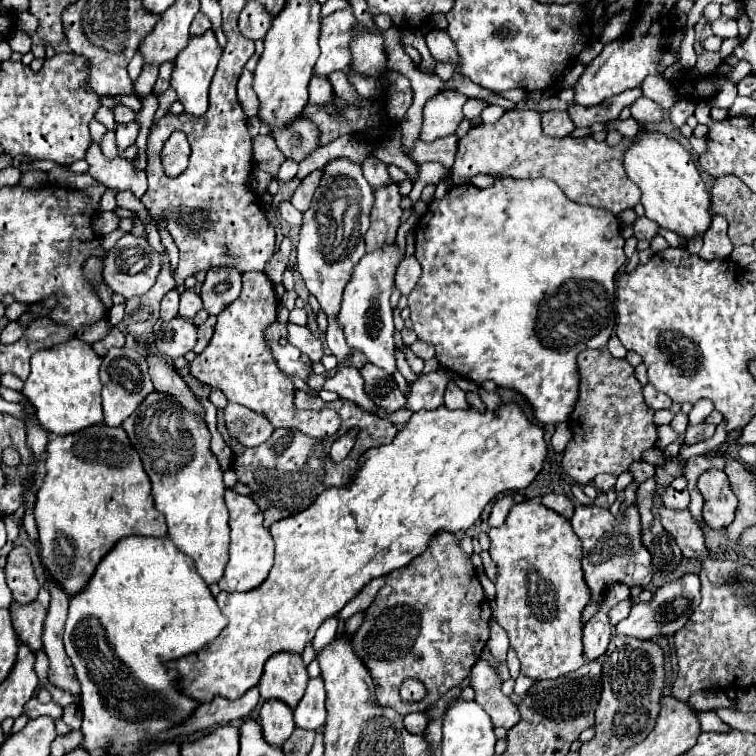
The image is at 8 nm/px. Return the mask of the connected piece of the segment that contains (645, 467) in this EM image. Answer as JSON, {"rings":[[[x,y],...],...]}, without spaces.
{"rings":[[[639,460],[630,465],[629,471],[633,473],[634,481],[641,485],[650,477],[655,477],[656,468],[654,465]]]}

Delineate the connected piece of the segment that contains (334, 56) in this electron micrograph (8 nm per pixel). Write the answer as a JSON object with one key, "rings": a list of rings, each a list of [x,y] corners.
{"rings":[[[351,8],[337,10],[321,20],[321,34],[319,34],[319,48],[321,56],[315,66],[317,76],[327,76],[335,70],[345,70],[351,62],[351,32],[367,32],[363,24],[357,22]]]}

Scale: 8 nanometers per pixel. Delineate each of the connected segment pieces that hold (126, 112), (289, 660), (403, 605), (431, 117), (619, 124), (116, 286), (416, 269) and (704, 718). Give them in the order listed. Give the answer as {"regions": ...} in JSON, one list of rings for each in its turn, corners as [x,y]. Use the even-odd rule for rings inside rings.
{"regions":[[[[117,106],[113,112],[115,112],[115,122],[117,122],[117,126],[129,124],[129,122],[133,122],[133,118],[135,118],[135,112],[133,112],[131,108],[125,108],[125,106]]],[[[279,652],[265,664],[265,672],[259,682],[263,700],[283,700],[289,708],[295,708],[303,698],[309,676],[299,654]]],[[[441,530],[421,556],[417,556],[409,566],[399,568],[387,576],[385,586],[377,592],[375,602],[367,608],[365,620],[359,626],[359,630],[353,634],[351,644],[353,652],[363,660],[375,682],[377,702],[405,716],[409,712],[429,710],[443,694],[459,686],[469,676],[471,666],[479,660],[489,640],[489,620],[491,620],[491,606],[483,594],[471,558],[461,550],[459,538],[455,534]],[[405,678],[415,678],[423,682],[427,690],[423,700],[419,702],[401,700],[399,688]]],[[[455,90],[441,92],[439,96],[431,98],[423,108],[423,130],[421,140],[433,142],[437,138],[455,134],[459,122],[463,120],[463,104],[469,98],[465,94],[459,94]]],[[[627,118],[627,120],[616,119],[615,121],[611,121],[606,124],[606,130],[608,132],[610,130],[617,130],[621,132],[621,136],[627,136],[627,138],[635,136],[639,128],[641,128],[641,126],[639,126],[633,118]]],[[[125,234],[109,252],[107,258],[103,262],[103,278],[105,284],[109,288],[113,288],[113,292],[123,294],[125,298],[133,298],[133,296],[141,296],[145,294],[157,280],[163,262],[161,262],[161,252],[153,250],[149,246],[149,242],[145,238],[135,238],[133,234]]],[[[413,254],[405,256],[395,274],[395,284],[401,290],[401,294],[409,294],[415,288],[419,276],[421,276],[421,264],[417,262],[417,258]]],[[[699,712],[699,718],[701,718],[701,728],[707,732],[709,730],[713,730],[713,732],[731,732],[733,730],[715,712]]]]}

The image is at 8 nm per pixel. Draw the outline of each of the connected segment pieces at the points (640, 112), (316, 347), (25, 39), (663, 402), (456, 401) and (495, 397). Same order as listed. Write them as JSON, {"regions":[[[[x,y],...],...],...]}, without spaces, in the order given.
{"regions":[[[[641,96],[637,102],[631,104],[631,116],[633,116],[637,122],[651,124],[651,122],[661,122],[661,120],[663,120],[663,110],[661,110],[661,106],[655,104],[653,100]]],[[[289,324],[289,342],[293,346],[297,346],[303,354],[307,354],[311,358],[313,364],[321,362],[323,358],[323,344],[309,332],[309,328],[305,326],[297,326],[297,324]]],[[[15,30],[9,38],[9,44],[13,48],[13,52],[21,52],[21,54],[27,54],[31,50],[31,38],[29,34],[21,32],[21,30]]],[[[651,384],[643,386],[643,396],[645,396],[645,404],[651,408],[651,410],[665,410],[671,406],[671,398],[665,396],[663,392],[655,390]]],[[[449,382],[447,384],[447,390],[445,390],[445,406],[449,410],[467,410],[471,408],[467,398],[465,398],[465,392],[455,384],[455,382]]],[[[482,387],[479,388],[479,396],[490,411],[496,410],[502,404],[502,400],[497,393],[487,392]]]]}

